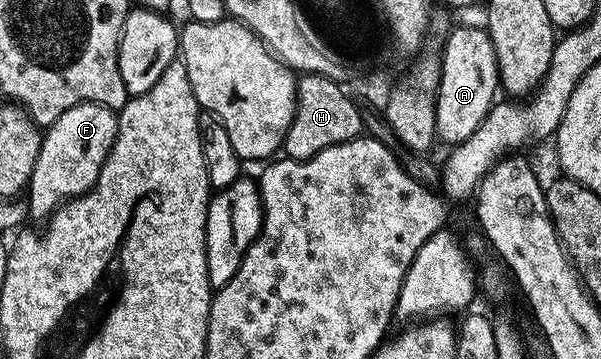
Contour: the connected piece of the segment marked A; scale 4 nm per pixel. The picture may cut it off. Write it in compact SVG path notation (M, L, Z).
M460 26L449 34L440 61L435 106L436 137L443 144L455 146L473 134L497 99L496 92L500 88L497 58L492 40L483 27Z

